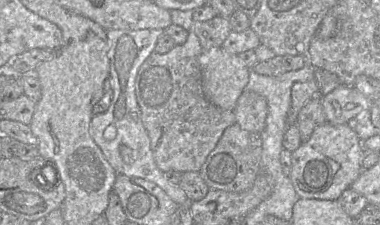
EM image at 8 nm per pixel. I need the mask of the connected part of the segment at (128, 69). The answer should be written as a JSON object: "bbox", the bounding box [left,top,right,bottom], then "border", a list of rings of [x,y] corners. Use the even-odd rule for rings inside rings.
{"bbox":[90,29,190,206],"border":[[[112,29],[107,31],[113,98],[107,111],[93,115],[90,121],[90,135],[117,174],[153,182],[177,205],[182,206],[188,205],[190,202],[179,185],[170,183],[165,177],[165,173],[157,167],[150,147],[150,138],[142,124],[135,93],[135,81],[139,68],[155,51],[157,40],[164,32],[163,29]],[[108,126],[114,126],[116,129],[116,136],[112,140],[104,138],[104,131]]]}

